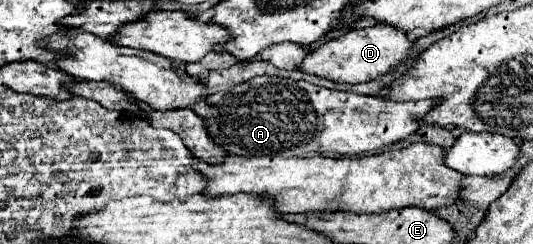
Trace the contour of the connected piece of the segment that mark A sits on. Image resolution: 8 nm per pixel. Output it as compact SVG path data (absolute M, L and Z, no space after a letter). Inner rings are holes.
M257 76L231 88L225 96L211 98L211 116L205 122L209 136L237 156L315 156L323 152L351 156L389 148L409 138L437 102L435 98L395 102L381 96L329 90L305 80Z

